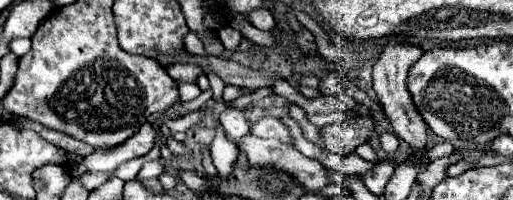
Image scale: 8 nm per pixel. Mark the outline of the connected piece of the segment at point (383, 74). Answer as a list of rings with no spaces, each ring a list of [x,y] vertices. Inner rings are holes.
[[[389,43],[381,57],[375,61],[373,65],[373,89],[383,105],[383,111],[385,115],[389,117],[391,125],[393,125],[393,131],[409,143],[409,147],[413,149],[413,153],[409,155],[409,161],[413,165],[423,165],[423,163],[429,163],[431,159],[427,155],[423,155],[427,151],[427,125],[421,121],[421,115],[413,109],[413,103],[411,103],[411,97],[409,97],[409,91],[405,89],[405,77],[407,77],[407,71],[409,67],[423,55],[423,49],[419,45],[409,45],[409,43]]]

